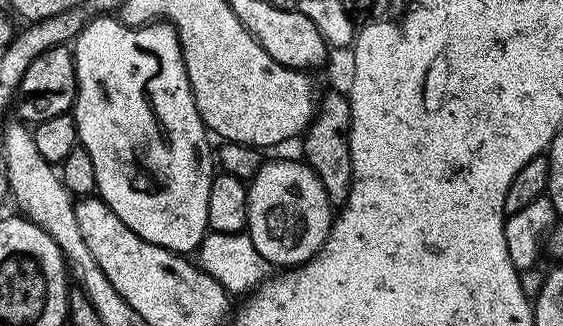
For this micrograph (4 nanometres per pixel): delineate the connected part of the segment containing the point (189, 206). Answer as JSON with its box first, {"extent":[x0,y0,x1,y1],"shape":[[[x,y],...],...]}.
{"extent":[73,16,213,256],"shape":[[[115,16],[94,18],[75,39],[73,53],[77,72],[73,113],[79,133],[78,145],[83,146],[93,160],[98,197],[109,204],[141,240],[184,256],[198,251],[199,243],[209,230],[207,213],[213,146],[211,150],[212,139],[193,100],[175,27],[162,20],[145,26],[127,26]]]}

